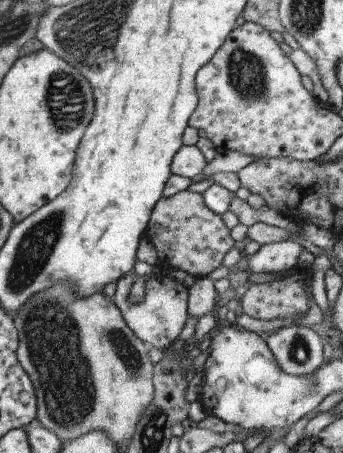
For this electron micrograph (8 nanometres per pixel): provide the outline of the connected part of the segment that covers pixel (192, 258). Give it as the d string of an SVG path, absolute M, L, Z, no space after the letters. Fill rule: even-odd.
M187 189L168 197L159 197L153 205L145 237L157 247L156 260L163 266L173 266L197 277L206 277L221 265L223 255L232 248L233 240L221 217L203 202L199 193Z

